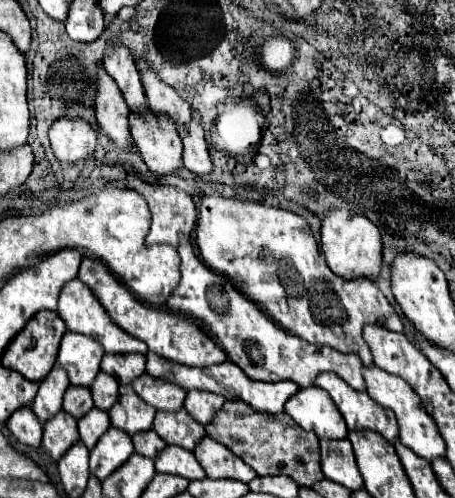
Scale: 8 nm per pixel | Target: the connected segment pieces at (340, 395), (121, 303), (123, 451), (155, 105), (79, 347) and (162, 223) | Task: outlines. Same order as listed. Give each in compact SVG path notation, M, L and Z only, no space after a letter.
M318 375L318 379L314 379L314 385L330 393L350 431L372 429L394 443L394 439L398 437L396 417L390 409L370 399L366 391L350 391L350 387L346 387L346 383L338 379L338 375Z
M84 257L80 263L78 279L92 287L92 291L96 293L100 303L106 307L112 321L118 327L122 327L126 333L142 339L150 351L188 367L210 367L210 365L226 361L226 353L222 351L222 347L216 345L214 339L202 327L198 327L196 323L190 323L186 317L174 315L172 311L146 307L146 303L142 303L136 295L130 295L130 291L126 291L126 287L122 287L122 283L118 283L118 279L110 271L106 271L102 263L98 263L98 259Z
M110 427L106 435L102 435L102 439L98 439L98 443L90 449L90 473L102 481L114 473L132 453L132 439L116 427Z
M150 65L142 67L140 79L142 79L142 87L146 91L148 107L152 111L168 113L172 117L172 121L176 121L176 123L190 121L190 105L170 85L162 83L162 79L158 79L158 75L154 75L154 69Z
M66 331L58 351L58 365L66 367L72 385L88 387L100 371L102 355L104 351L102 347L98 347L98 343L94 343L94 339Z
M128 175L126 179L126 187L138 191L148 207L150 207L150 215L152 215L152 225L150 231L146 235L146 245L156 245L156 243L166 243L172 247L178 247L178 233L192 233L192 229L196 227L196 205L190 197L190 193L182 191L180 187L174 185L158 185L158 183L146 183L142 179L138 179L136 175Z

